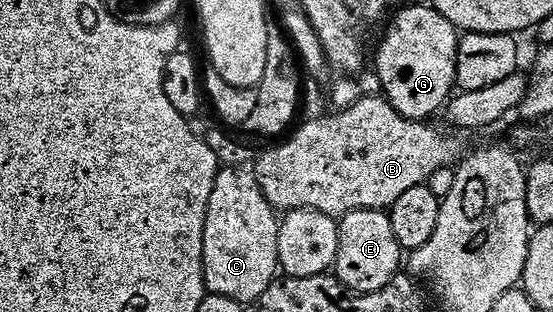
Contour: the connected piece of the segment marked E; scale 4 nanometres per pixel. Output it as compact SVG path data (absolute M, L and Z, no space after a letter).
M384 210L347 212L339 221L340 241L334 265L336 279L353 294L377 292L394 279L402 268L402 249L394 238L392 217Z

